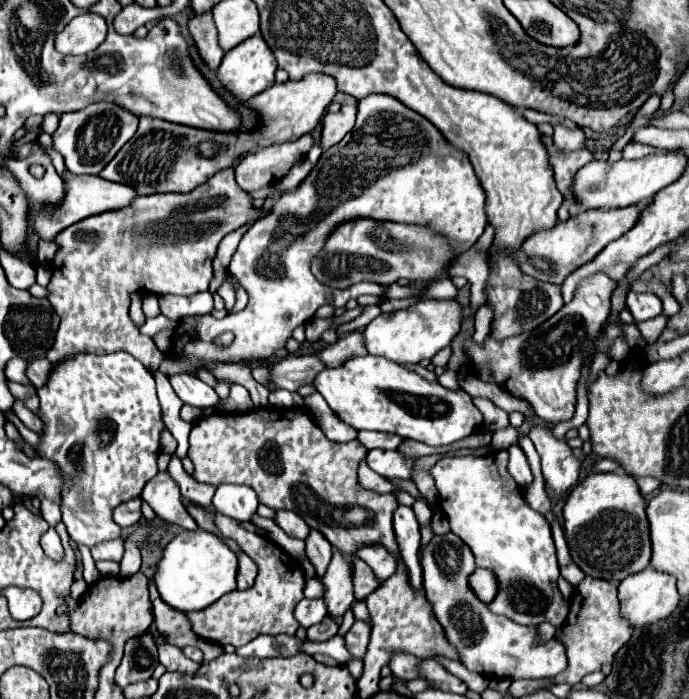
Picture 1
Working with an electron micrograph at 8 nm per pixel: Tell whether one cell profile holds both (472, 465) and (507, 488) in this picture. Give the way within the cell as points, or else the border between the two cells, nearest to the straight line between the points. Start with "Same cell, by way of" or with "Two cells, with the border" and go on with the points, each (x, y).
Same cell, by way of (485, 488)

